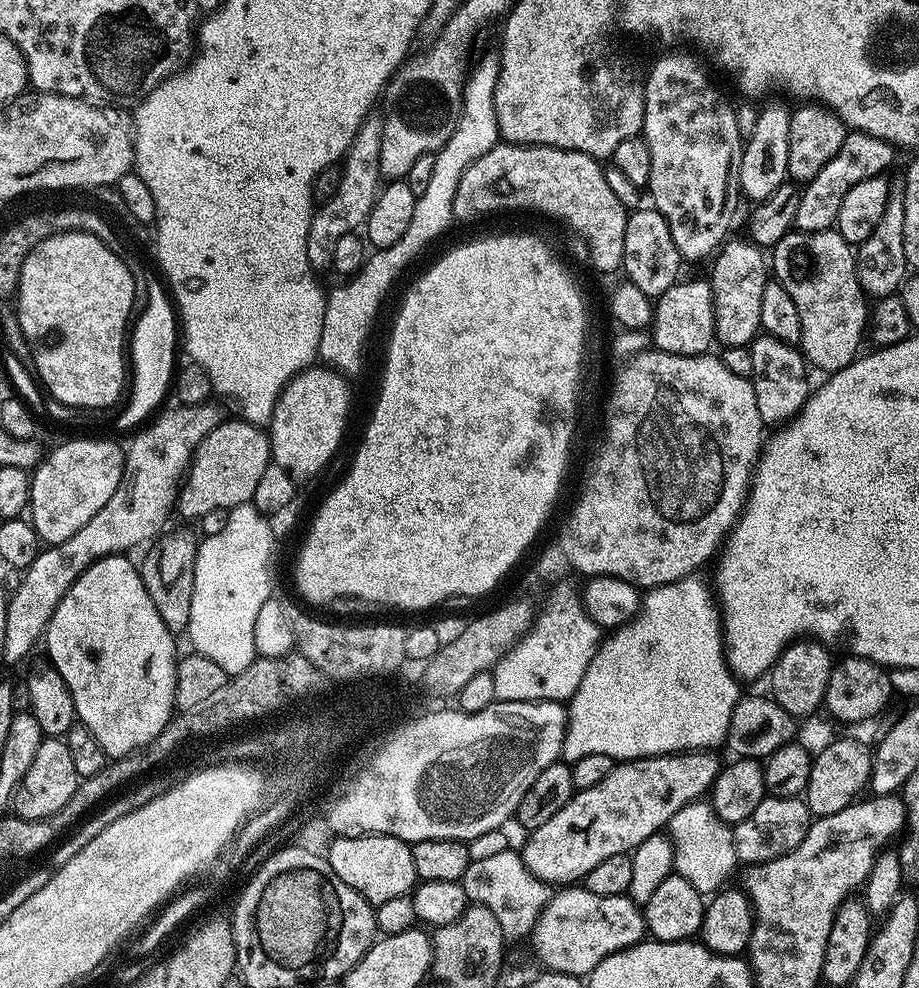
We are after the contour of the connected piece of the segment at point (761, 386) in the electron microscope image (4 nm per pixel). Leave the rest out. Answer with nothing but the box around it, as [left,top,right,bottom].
[750,334,810,425]

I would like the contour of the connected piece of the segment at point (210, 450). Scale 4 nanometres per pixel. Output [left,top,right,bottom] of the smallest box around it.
[175,419,272,521]

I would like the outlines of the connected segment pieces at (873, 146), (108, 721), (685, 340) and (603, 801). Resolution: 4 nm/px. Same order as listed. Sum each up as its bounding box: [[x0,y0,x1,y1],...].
[[795,131,898,232],[42,554,178,758],[650,279,716,356],[522,750,722,886]]

